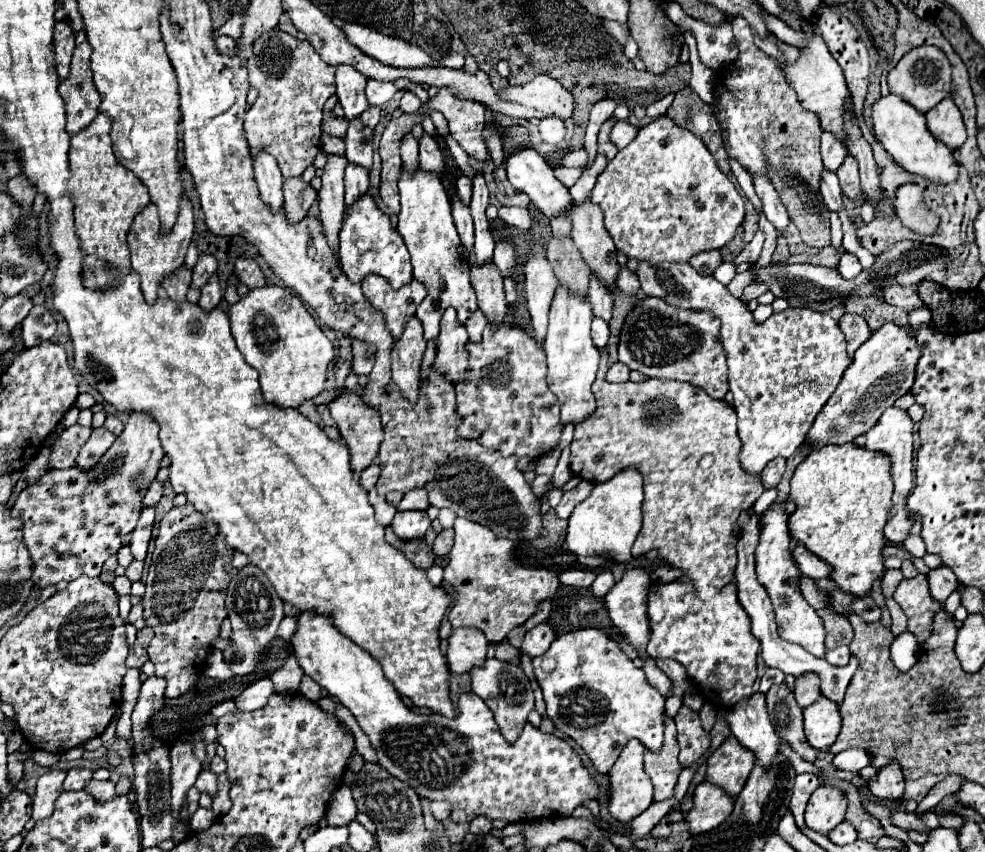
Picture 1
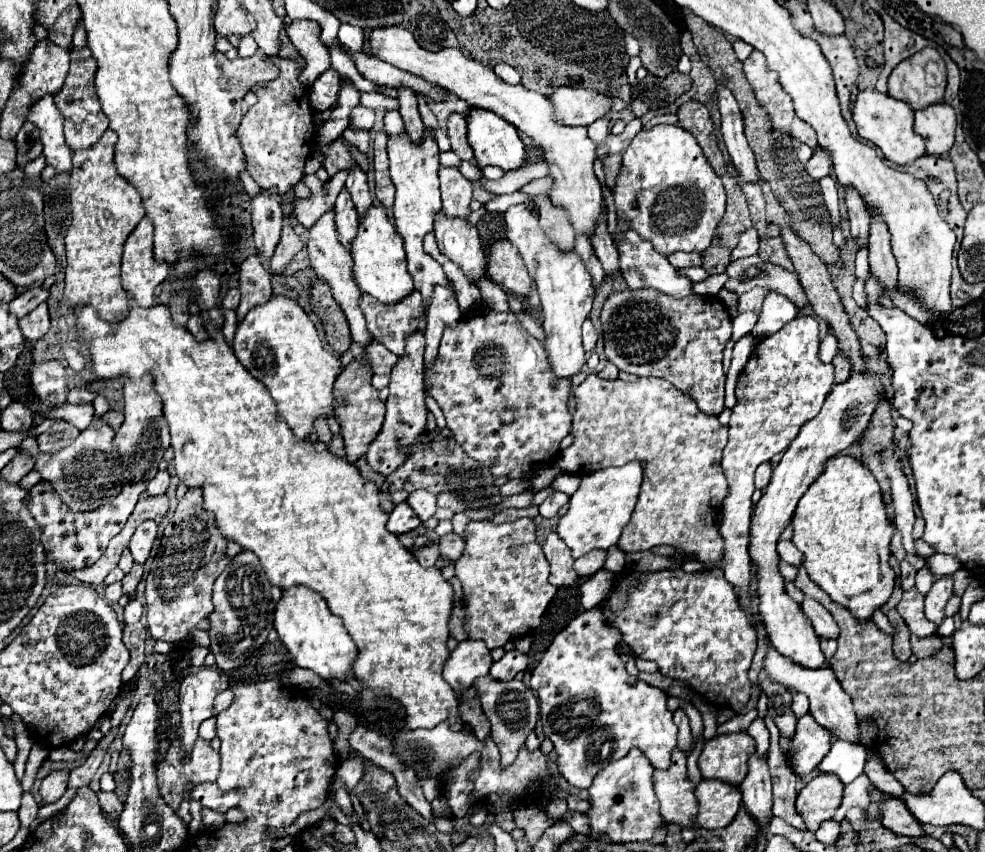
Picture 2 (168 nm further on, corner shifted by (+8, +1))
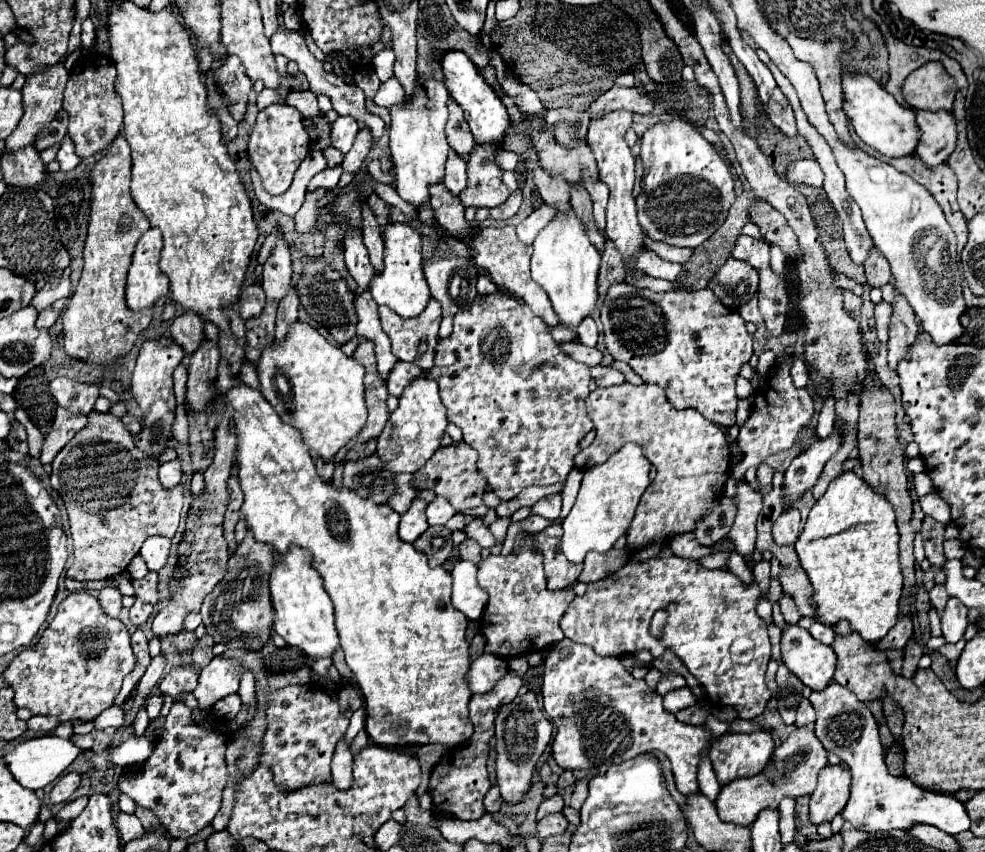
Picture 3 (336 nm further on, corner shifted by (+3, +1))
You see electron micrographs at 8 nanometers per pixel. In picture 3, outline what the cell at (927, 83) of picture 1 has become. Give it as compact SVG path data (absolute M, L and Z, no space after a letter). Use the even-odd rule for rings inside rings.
M941 62L923 64L921 68L913 70L913 74L909 74L903 82L903 98L915 110L951 110L955 92L957 92L955 80L945 72Z

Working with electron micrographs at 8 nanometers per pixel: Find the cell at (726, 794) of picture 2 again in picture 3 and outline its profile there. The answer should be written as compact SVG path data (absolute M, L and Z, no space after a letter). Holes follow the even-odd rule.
M809 726L795 728L789 734L789 738L775 750L773 764L767 772L761 772L753 778L733 780L721 788L715 800L717 814L723 822L731 822L737 826L749 826L763 808L777 808L783 796L799 798L799 796L811 794L817 786L817 776L825 766L827 766L827 752L823 744L817 740L815 730Z

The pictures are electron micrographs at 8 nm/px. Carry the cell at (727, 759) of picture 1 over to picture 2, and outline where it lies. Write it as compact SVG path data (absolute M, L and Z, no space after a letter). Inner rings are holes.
M746 732L722 734L708 740L698 758L704 778L740 784L748 774L748 758L756 752L756 742Z

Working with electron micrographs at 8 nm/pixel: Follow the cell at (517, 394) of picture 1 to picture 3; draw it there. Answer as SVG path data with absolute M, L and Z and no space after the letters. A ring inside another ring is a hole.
M495 292L495 294L487 294L487 296L477 296L475 302L471 304L469 310L457 312L455 320L453 320L453 332L449 338L441 340L437 344L435 350L435 366L429 370L429 378L433 378L439 384L439 396L443 406L447 408L447 418L449 422L453 422L455 426L459 426L463 430L463 442L467 442L469 446L473 446L479 452L479 460L477 466L483 472L483 476L487 478L489 486L493 488L493 492L501 498L501 500L511 500L515 498L523 488L539 484L539 486L547 486L547 484L555 484L555 482L563 482L567 478L567 474L573 468L573 458L579 452L579 440L593 428L593 424L589 422L587 414L585 414L585 398L589 394L589 366L575 362L573 358L569 358L567 354L563 354L559 350L559 346L555 344L555 340L551 338L551 334L547 332L547 324L535 316L531 312L531 308L505 294L505 292Z

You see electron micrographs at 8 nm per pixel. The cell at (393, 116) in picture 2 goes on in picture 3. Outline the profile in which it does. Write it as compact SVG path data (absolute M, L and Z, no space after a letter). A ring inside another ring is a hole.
M391 76L389 80L385 80L379 88L379 92L375 94L375 104L385 106L385 108L393 108L395 104L403 104L405 100L405 92L401 88L401 84L395 80L395 76Z

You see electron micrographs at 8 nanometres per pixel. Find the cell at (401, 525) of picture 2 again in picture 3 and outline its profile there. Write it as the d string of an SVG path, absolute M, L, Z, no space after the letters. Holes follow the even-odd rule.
M413 500L411 508L401 516L399 538L403 542L415 542L429 528L427 516L425 516L425 508L427 508L427 502Z

